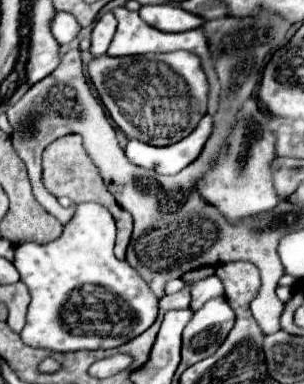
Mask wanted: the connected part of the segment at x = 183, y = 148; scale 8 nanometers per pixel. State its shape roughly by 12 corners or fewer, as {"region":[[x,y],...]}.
{"region":[[213,116],[173,146],[129,140],[127,158],[157,174],[179,174],[197,160]]}

